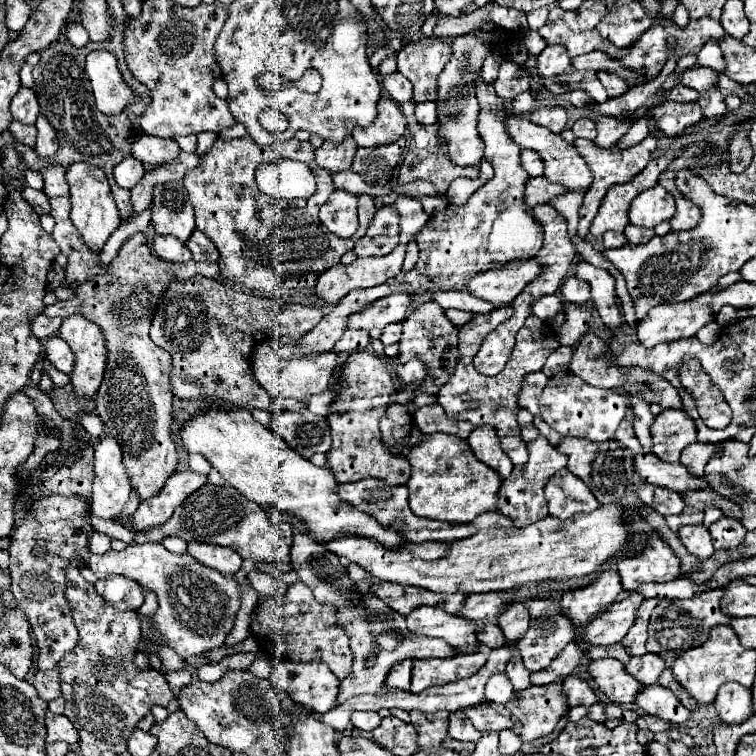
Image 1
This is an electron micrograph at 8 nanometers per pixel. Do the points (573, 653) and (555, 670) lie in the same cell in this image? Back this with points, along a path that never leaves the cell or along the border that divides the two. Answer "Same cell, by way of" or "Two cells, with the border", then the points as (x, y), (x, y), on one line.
Same cell, by way of (562, 661)

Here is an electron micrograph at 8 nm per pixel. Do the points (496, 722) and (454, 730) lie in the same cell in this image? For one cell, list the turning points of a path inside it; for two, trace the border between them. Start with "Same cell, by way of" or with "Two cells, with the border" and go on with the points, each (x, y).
Two cells, with the border (464, 710), (465, 715), (471, 720), (471, 723), (473, 723), (474, 728), (478, 729), (482, 733)

